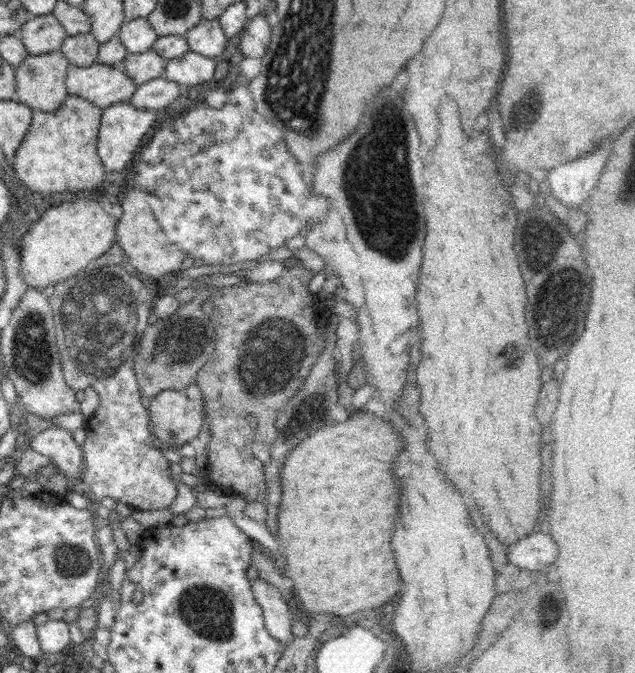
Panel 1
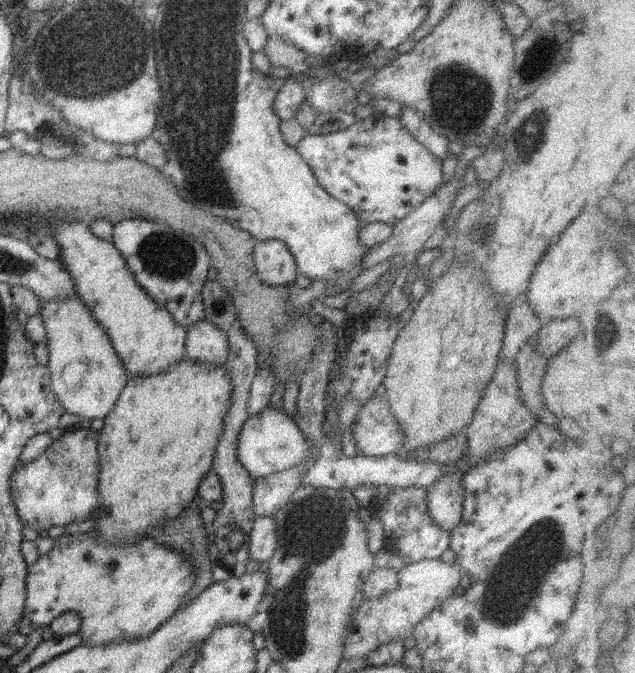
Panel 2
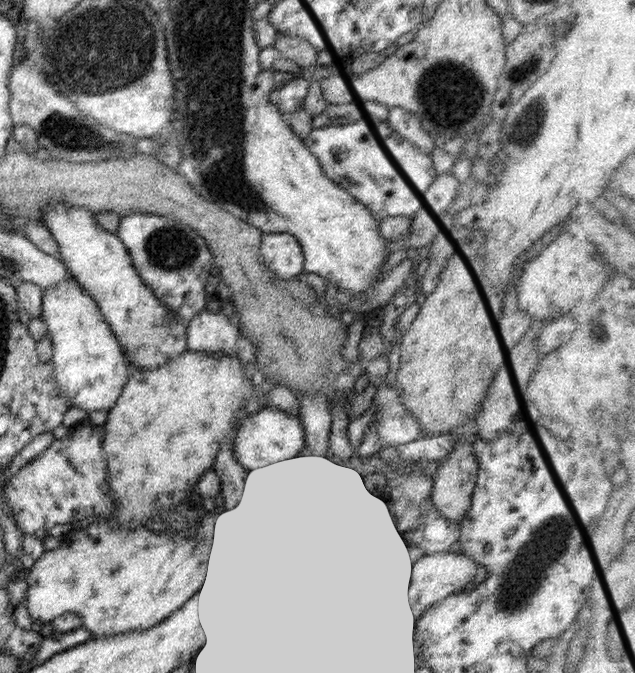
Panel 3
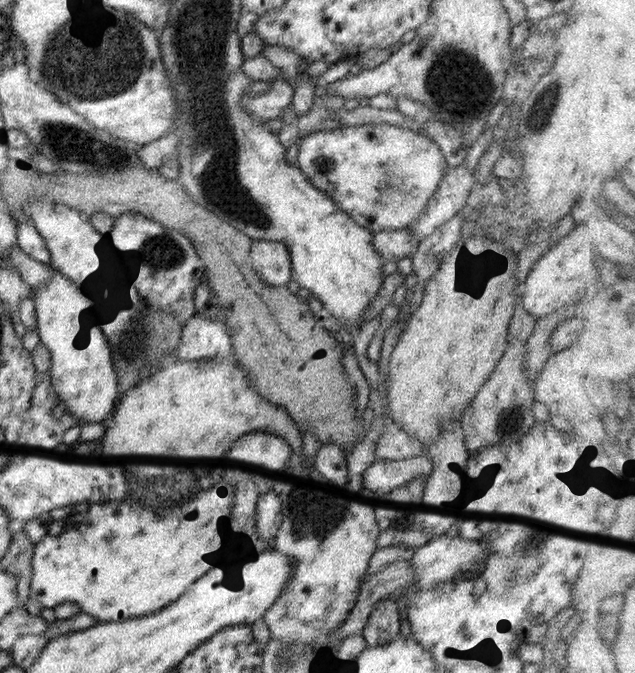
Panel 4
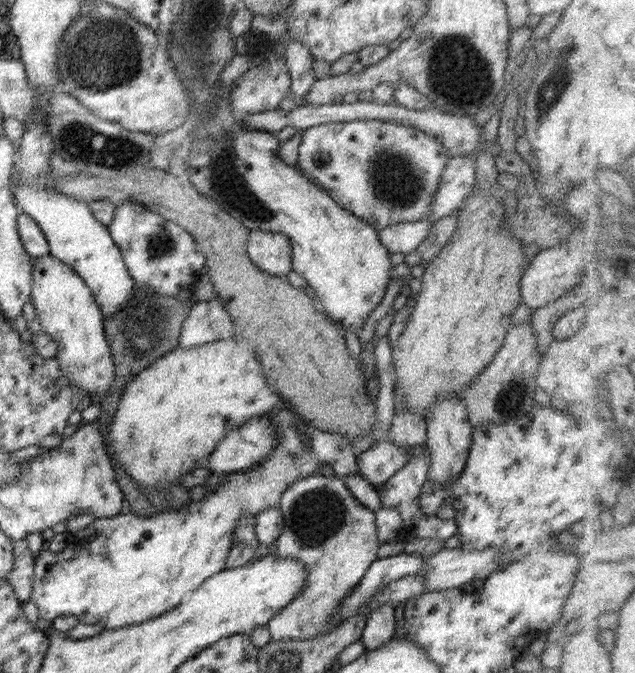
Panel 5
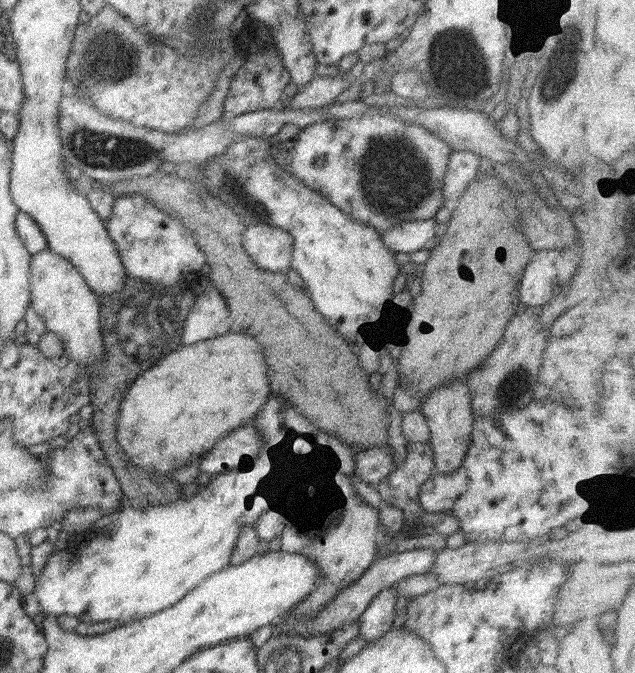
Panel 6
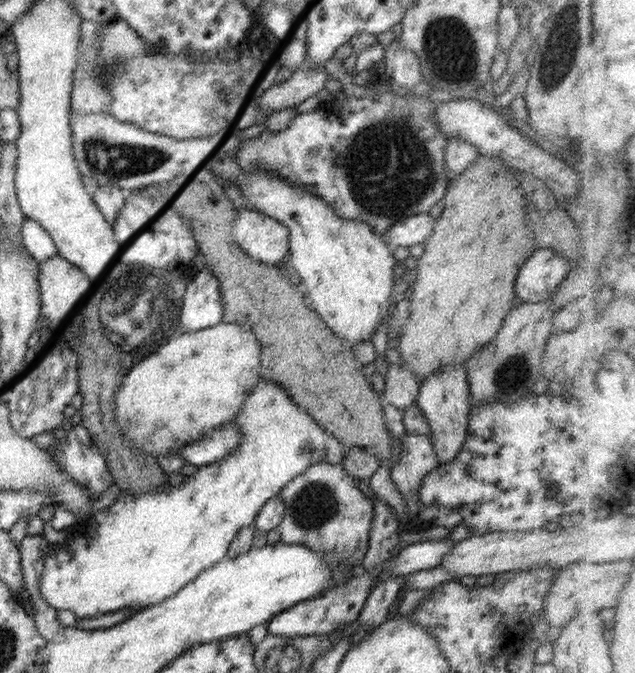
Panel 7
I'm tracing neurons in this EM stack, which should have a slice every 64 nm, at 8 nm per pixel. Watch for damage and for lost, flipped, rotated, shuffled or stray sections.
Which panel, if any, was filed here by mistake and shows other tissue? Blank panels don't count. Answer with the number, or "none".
1

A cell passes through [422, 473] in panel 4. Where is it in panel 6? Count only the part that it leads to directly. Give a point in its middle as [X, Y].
[372, 466]

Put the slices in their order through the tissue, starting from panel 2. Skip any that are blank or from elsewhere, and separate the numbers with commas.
2, 3, 4, 5, 6, 7

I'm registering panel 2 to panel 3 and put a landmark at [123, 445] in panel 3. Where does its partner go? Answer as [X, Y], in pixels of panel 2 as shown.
[120, 446]

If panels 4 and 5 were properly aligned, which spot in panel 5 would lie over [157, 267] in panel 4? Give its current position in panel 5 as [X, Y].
[158, 262]

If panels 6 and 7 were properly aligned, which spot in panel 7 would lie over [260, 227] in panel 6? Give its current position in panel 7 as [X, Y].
[255, 222]

